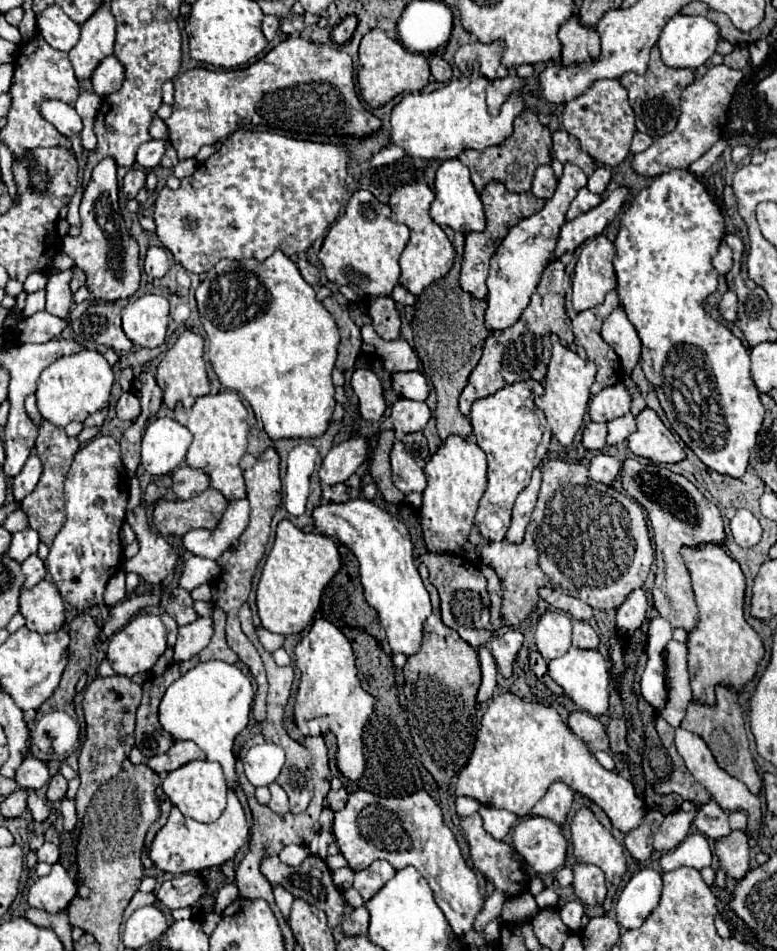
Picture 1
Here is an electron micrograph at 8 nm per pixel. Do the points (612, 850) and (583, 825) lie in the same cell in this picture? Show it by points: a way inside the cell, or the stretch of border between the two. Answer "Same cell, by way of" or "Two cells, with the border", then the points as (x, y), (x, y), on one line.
Same cell, by way of (598, 847)

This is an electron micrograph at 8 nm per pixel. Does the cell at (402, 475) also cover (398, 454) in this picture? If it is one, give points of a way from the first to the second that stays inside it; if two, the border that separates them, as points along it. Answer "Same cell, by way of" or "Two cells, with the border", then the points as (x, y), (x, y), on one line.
Same cell, by way of (401, 465)

